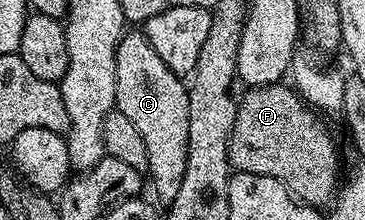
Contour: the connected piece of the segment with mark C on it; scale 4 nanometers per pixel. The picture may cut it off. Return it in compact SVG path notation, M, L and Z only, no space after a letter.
M141 31L124 32L123 38L119 40L115 58L117 59L115 109L121 115L125 115L125 119L130 119L133 127L137 127L141 140L145 143L146 172L149 174L149 185L155 188L156 195L163 200L163 203L169 203L173 199L177 199L177 191L181 191L181 179L185 179L185 163L189 147L188 86L180 74L169 71L169 67L165 67L161 55L157 55L157 51L153 51L149 39Z

